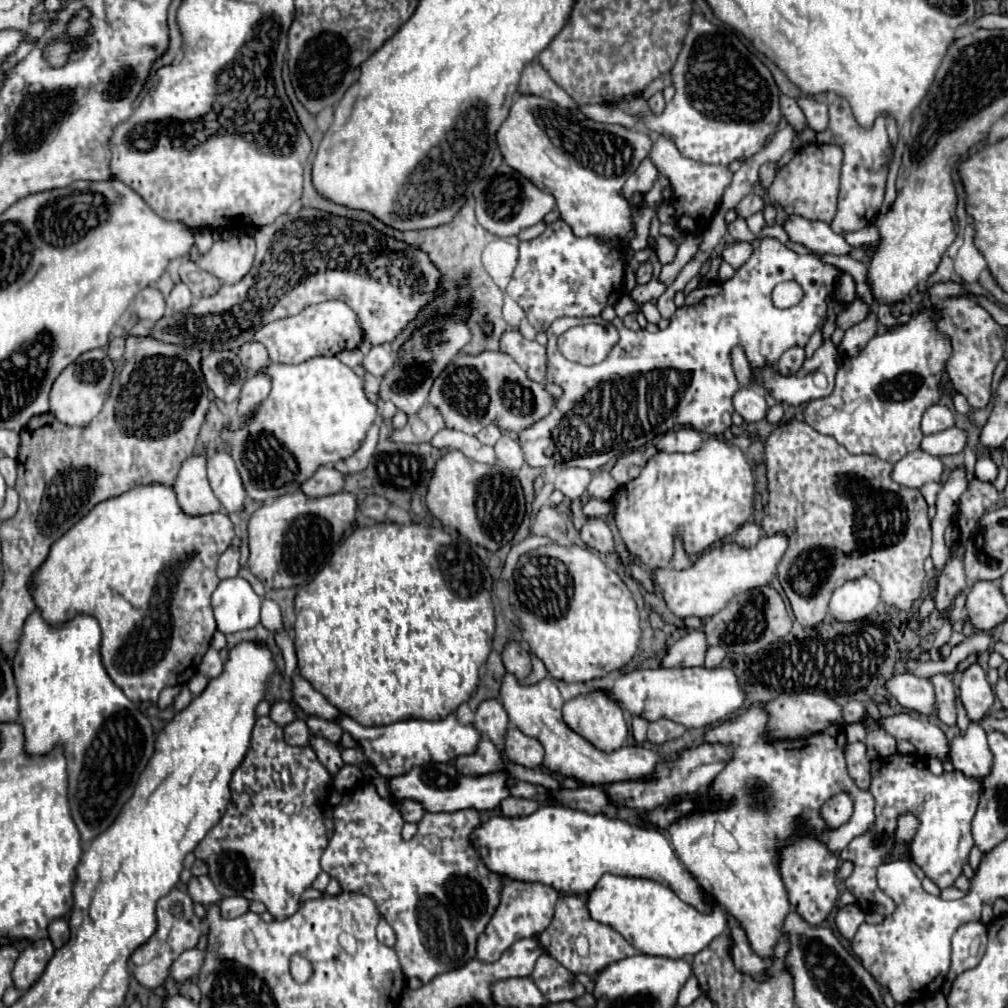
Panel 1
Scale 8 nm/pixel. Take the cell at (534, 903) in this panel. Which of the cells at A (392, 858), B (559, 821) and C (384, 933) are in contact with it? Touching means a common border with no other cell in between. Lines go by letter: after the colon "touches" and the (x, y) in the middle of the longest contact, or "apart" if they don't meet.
A: touches (490, 919)
B: touches (539, 882)
C: apart

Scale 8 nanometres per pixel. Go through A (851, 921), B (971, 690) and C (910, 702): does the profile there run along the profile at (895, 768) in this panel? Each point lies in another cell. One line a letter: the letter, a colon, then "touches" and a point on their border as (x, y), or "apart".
A: touches (860, 908)
B: apart
C: apart

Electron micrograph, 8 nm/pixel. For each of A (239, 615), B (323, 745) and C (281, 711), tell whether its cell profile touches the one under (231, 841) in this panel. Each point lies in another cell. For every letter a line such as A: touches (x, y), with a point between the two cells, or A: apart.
A: apart
B: touches (320, 761)
C: touches (274, 721)

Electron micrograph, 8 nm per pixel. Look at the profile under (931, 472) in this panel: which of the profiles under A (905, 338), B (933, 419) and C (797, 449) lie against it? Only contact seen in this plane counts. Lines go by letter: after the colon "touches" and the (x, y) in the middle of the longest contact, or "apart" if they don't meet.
A: touches (906, 453)
B: apart
C: touches (899, 483)

